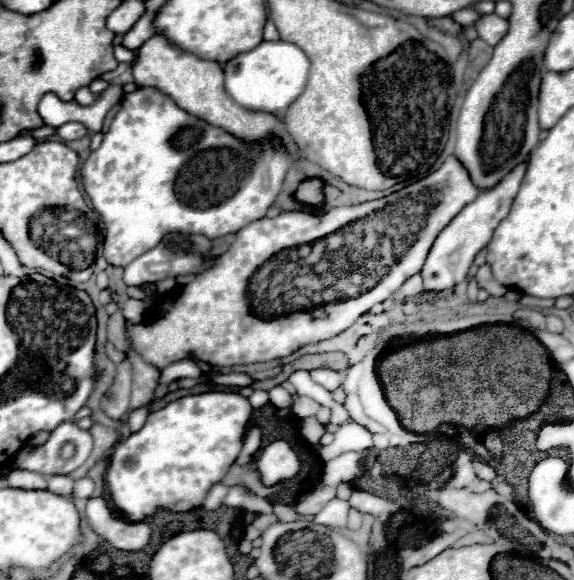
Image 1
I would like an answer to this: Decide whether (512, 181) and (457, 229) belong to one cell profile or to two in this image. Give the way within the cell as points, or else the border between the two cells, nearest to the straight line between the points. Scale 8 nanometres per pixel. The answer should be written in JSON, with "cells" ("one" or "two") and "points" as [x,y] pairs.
{"cells":"one","points":[[483,207]]}

